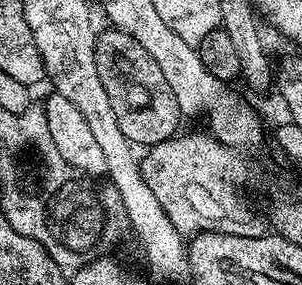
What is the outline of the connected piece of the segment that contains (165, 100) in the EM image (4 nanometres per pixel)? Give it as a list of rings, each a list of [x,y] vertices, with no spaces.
[[[115,28],[97,35],[95,63],[110,106],[122,132],[133,145],[147,148],[163,143],[179,131],[182,113],[158,62],[132,36]]]

